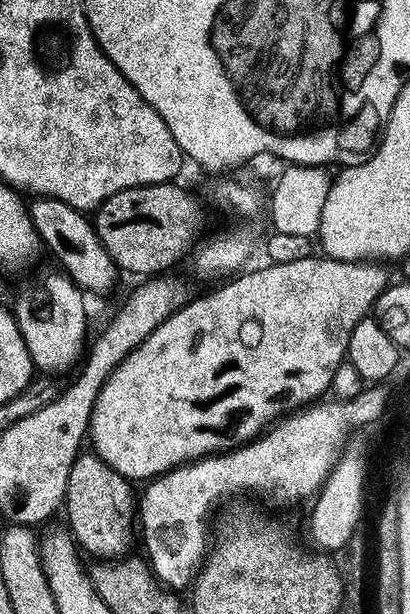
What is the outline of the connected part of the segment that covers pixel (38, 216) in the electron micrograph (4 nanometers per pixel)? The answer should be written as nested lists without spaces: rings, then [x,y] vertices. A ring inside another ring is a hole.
[[[34,197],[28,203],[28,212],[40,241],[57,258],[62,271],[82,290],[110,293],[118,283],[118,268],[109,258],[104,244],[97,238],[94,223],[80,209],[59,199]],[[33,201],[33,202],[32,202]]]

